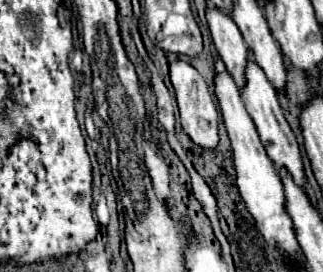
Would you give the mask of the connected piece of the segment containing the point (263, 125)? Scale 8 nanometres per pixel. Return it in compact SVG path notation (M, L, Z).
M249 52L249 66L247 66L247 84L245 84L245 90L241 90L241 98L245 102L245 108L247 108L249 116L253 118L253 122L257 126L257 132L259 132L261 144L267 150L267 156L273 160L275 166L289 170L289 174L293 176L295 184L303 192L307 192L307 176L305 176L303 158L301 158L301 150L299 150L297 138L295 138L291 126L287 124L287 120L283 116L283 110L281 110L281 104L279 104L279 98L277 98L275 88L269 84L269 80L263 74L263 70L253 62L251 52Z

